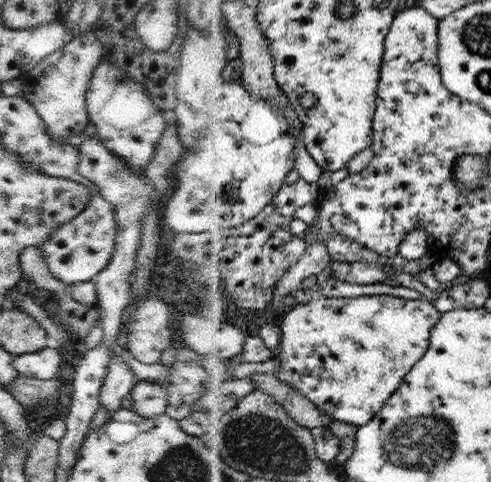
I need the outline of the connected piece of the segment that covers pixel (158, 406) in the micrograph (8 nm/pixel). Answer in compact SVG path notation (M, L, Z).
M137 380L130 396L131 408L140 416L160 416L168 404L167 390L152 381Z

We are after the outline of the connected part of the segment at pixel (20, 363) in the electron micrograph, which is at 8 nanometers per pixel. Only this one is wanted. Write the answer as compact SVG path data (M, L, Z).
M50 344L41 351L14 356L13 365L18 376L52 380L59 374L62 357L58 347Z

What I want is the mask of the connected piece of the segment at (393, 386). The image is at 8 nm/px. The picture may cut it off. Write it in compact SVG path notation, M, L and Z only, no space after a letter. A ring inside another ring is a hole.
M380 294L374 296L360 296L354 298L315 298L308 304L297 303L293 308L284 310L284 317L281 319L281 328L284 333L283 349L275 358L281 360L279 371L274 374L283 381L293 384L300 389L310 400L313 400L324 412L327 412L334 420L354 424L357 427L370 424L384 409L386 403L398 392L398 389L405 383L406 377L416 364L420 362L431 347L431 338L434 327L441 321L443 312L440 312L434 302L429 302L426 298L422 300L407 299L406 297Z

